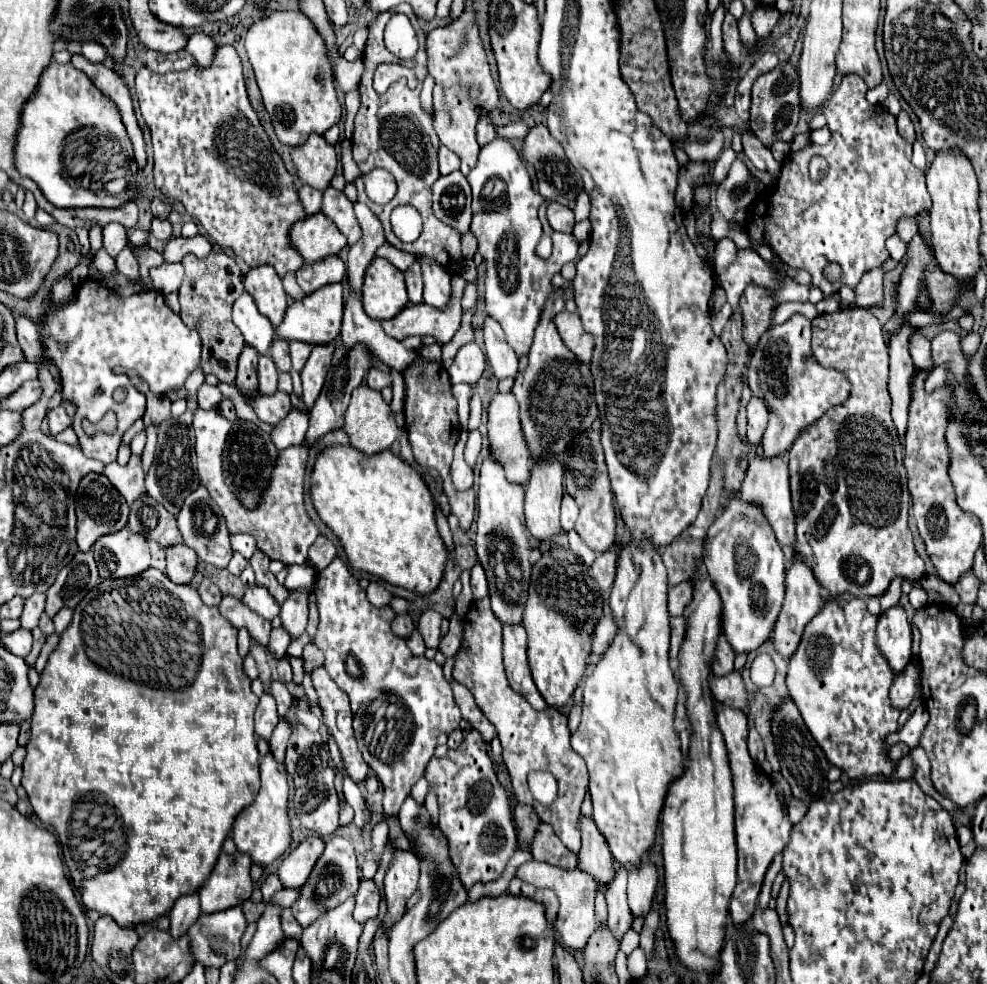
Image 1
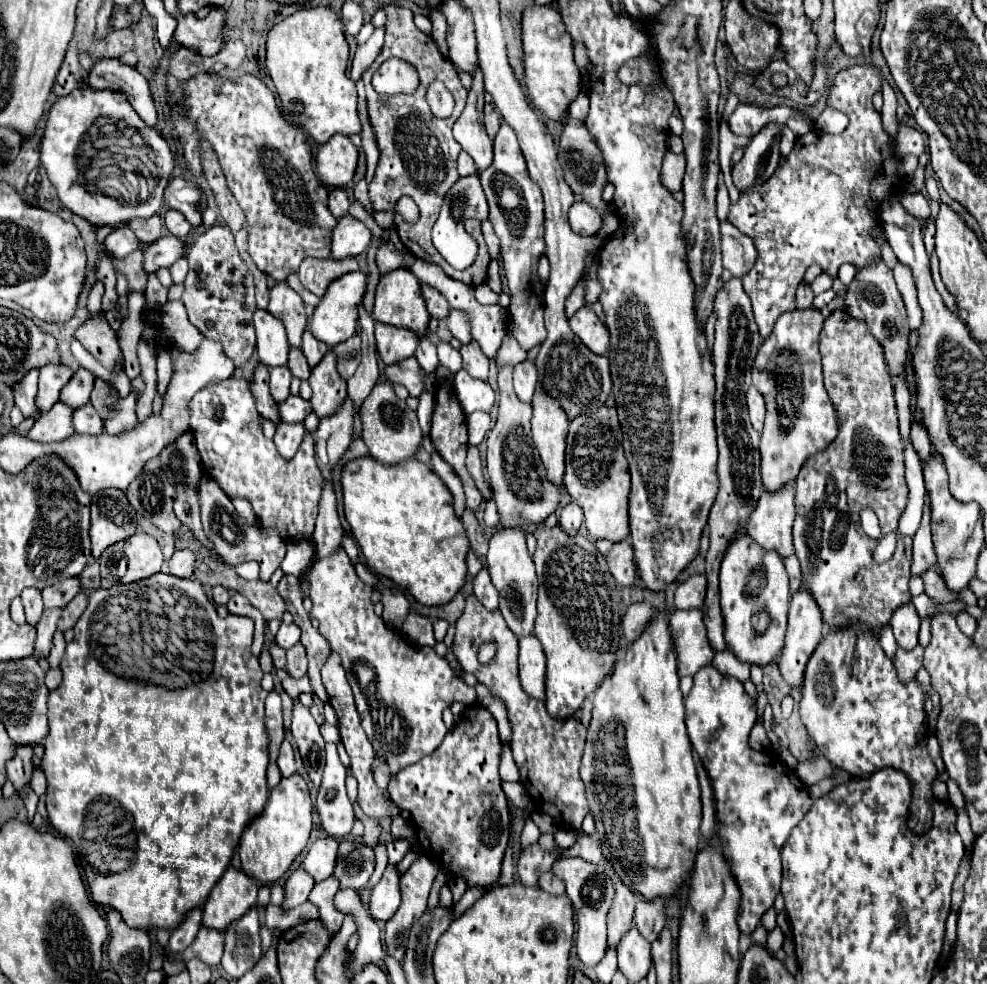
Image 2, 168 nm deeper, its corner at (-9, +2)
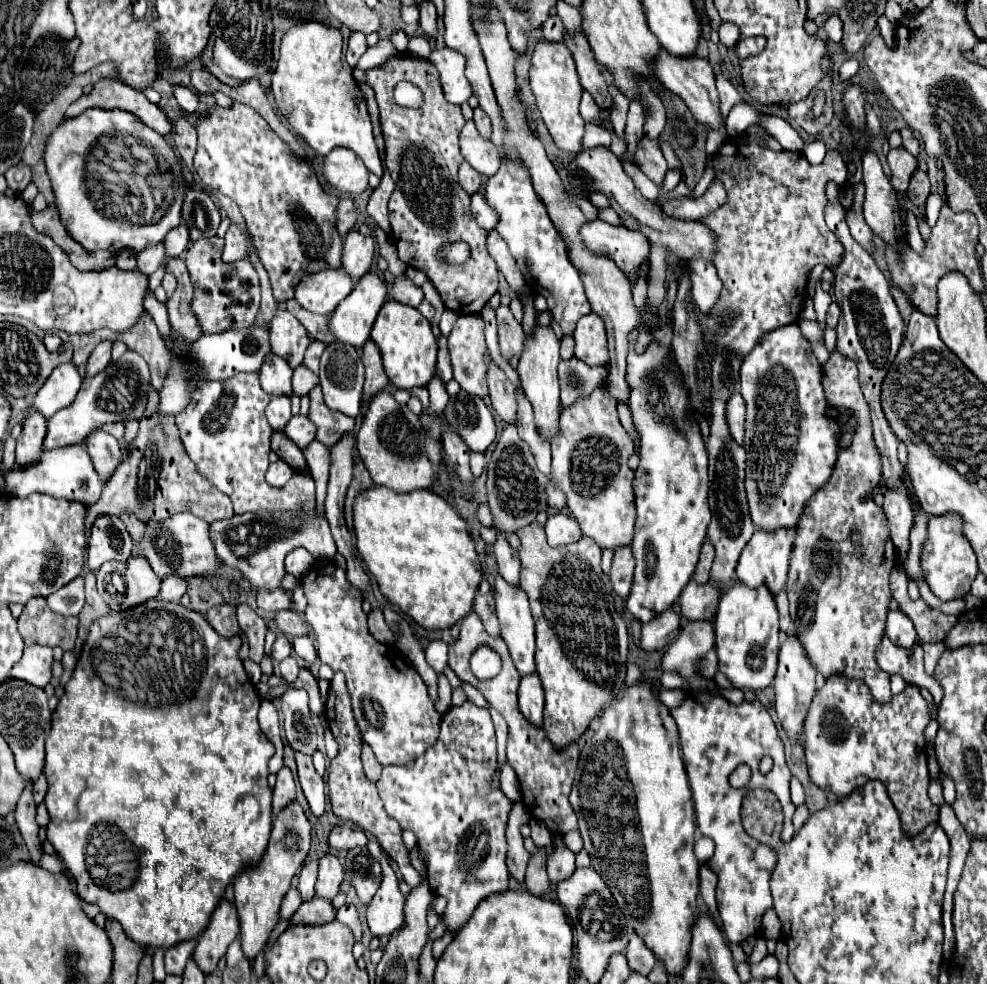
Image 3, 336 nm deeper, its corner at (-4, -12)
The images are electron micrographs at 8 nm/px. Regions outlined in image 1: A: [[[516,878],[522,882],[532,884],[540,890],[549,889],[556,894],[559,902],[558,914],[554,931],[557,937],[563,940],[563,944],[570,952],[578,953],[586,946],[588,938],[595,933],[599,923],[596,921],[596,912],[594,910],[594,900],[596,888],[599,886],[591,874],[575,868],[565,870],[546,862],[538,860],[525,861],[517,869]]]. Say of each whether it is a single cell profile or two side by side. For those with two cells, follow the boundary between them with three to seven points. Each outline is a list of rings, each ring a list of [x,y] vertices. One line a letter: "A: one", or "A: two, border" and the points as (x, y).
A: one

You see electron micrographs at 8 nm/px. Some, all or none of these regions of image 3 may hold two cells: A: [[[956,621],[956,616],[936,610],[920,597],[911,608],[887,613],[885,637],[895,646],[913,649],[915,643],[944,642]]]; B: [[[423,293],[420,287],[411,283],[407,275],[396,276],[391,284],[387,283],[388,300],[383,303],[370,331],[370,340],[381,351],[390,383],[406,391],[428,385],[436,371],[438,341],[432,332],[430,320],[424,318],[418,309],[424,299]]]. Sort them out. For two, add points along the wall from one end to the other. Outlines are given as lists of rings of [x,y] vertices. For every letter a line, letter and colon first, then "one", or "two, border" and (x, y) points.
A: two, border (900, 611), (912, 622), (918, 642)
B: two, border (388, 299), (396, 299), (406, 305), (417, 307)

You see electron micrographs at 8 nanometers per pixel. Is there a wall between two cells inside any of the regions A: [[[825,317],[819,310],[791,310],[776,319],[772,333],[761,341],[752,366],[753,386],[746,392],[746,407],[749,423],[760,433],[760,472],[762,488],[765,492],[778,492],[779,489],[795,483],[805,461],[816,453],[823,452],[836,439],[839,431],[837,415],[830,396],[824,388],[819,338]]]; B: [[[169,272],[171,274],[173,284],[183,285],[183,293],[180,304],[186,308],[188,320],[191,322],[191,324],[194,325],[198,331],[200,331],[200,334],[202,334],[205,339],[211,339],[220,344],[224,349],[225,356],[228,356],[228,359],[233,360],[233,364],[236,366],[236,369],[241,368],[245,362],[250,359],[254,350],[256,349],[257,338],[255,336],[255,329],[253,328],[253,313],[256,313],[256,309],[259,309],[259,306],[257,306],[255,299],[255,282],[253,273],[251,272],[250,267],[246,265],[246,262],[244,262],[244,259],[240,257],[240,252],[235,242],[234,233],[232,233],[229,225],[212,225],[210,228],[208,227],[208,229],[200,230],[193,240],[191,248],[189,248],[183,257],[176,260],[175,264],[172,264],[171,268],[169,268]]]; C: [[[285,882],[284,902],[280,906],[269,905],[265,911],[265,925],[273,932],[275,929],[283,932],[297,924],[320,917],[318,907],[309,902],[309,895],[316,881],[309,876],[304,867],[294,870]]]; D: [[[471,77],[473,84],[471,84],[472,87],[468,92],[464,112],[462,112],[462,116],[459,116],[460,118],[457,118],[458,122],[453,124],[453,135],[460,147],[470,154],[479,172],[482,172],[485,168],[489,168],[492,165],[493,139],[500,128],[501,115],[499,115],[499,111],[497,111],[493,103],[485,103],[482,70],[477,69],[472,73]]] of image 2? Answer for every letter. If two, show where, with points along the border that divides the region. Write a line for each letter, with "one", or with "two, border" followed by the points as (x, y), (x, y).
A: two, border (753, 386), (761, 394), (764, 401), (765, 412), (760, 433)
B: two, border (185, 256), (188, 270), (183, 279), (183, 284)
C: two, border (308, 901), (289, 908), (281, 906)
D: two, border (485, 103), (482, 108), (482, 120), (485, 131), (492, 139)

